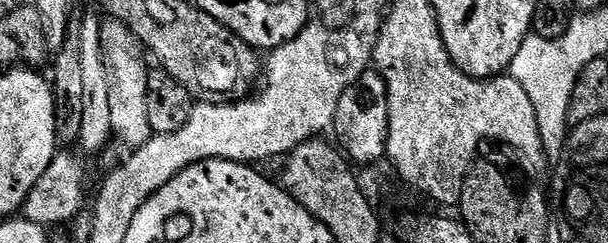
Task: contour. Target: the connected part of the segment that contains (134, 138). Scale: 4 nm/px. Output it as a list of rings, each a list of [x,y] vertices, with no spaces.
[[[111,18],[106,21],[103,25],[103,33],[101,34],[101,42],[103,43],[103,57],[105,58],[105,62],[107,63],[107,73],[109,74],[109,86],[111,89],[109,90],[109,111],[113,114],[113,132],[116,137],[120,136],[121,139],[124,140],[125,143],[128,144],[128,149],[134,150],[137,148],[142,147],[145,142],[149,142],[152,138],[152,130],[149,126],[149,102],[147,101],[147,74],[148,74],[148,67],[143,66],[143,62],[141,60],[141,53],[140,45],[138,41],[135,39],[135,35],[132,34],[130,29],[126,27],[124,24],[120,24],[118,20]]]

